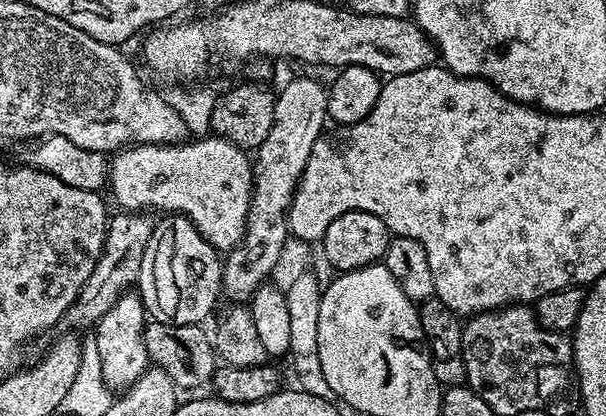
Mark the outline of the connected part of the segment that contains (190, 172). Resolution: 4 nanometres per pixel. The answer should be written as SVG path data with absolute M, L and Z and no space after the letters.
M206 134L203 140L193 140L181 144L136 144L113 153L108 189L119 204L117 207L127 212L142 214L149 210L186 217L211 246L225 254L240 243L244 234L252 160L243 149L220 136Z

